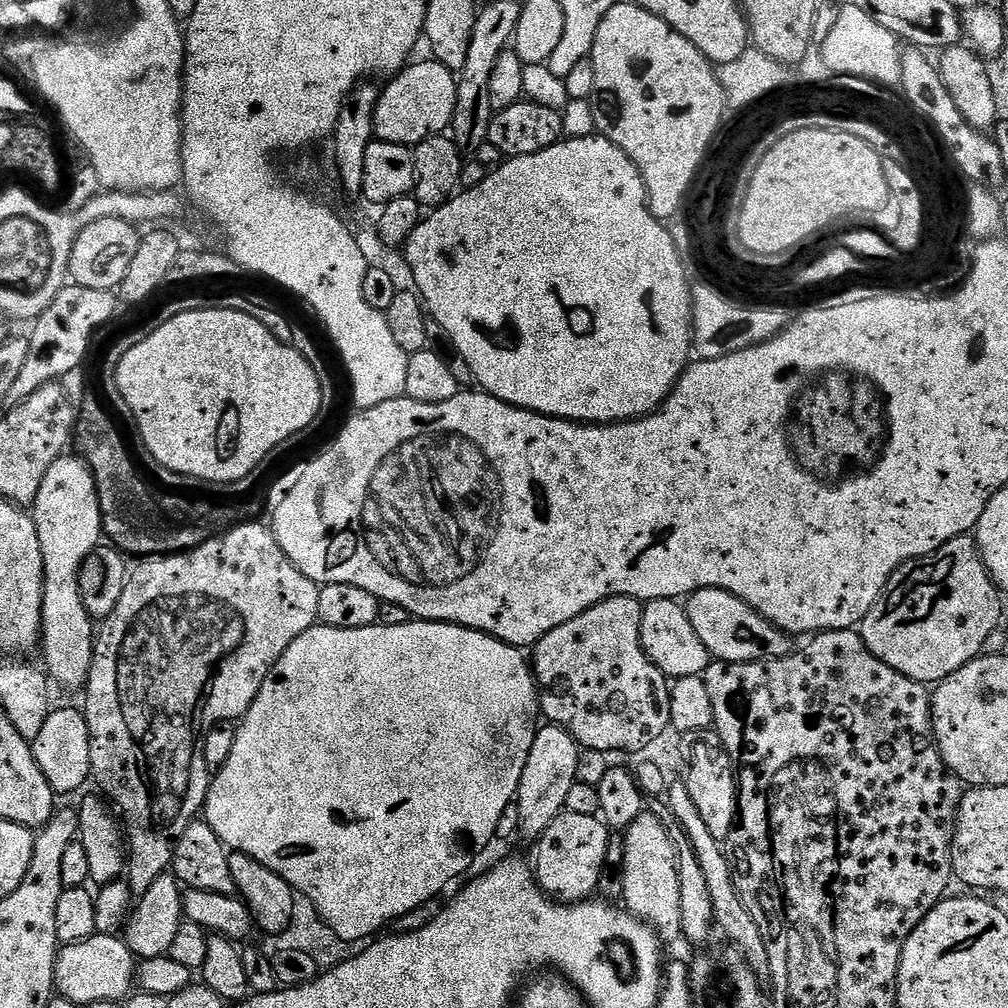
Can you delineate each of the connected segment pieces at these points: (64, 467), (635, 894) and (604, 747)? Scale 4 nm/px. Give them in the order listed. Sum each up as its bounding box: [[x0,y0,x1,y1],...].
[[30,455,102,690],[623,810,682,941],[530,596,670,754]]

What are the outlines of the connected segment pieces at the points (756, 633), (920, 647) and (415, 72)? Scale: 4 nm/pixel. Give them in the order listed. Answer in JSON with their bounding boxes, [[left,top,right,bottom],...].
[[686,588,794,664],[858,535,1004,686],[373,58,457,146]]

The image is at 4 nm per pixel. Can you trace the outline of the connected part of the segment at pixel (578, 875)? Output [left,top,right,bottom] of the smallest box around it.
[534,811,610,904]

